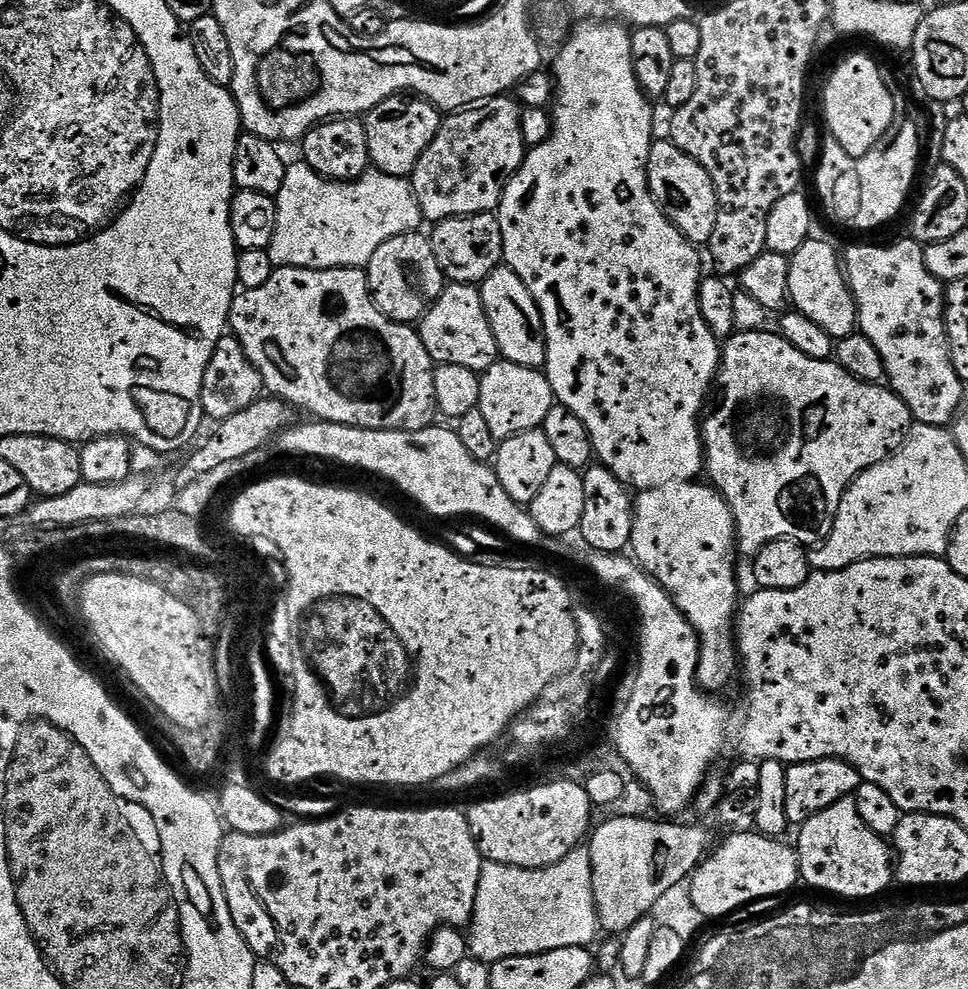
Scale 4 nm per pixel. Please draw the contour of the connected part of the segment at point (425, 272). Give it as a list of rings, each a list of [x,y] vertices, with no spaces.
[[[419,231],[407,232],[405,236],[395,236],[382,242],[382,246],[374,250],[374,258],[370,258],[366,265],[372,297],[377,306],[397,324],[412,326],[423,320],[446,287],[445,265],[431,239],[420,235]]]

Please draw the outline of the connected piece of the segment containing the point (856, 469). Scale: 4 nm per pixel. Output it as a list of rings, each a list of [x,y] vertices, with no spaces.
[[[764,330],[737,331],[727,337],[722,348],[718,384],[719,387],[720,384],[724,387],[724,408],[732,415],[732,444],[728,444],[728,432],[724,428],[705,427],[702,432],[706,449],[706,476],[709,476],[707,479],[723,496],[728,504],[728,509],[732,511],[732,518],[736,521],[736,538],[739,551],[743,555],[745,552],[748,558],[754,557],[769,540],[784,537],[798,538],[805,546],[819,545],[830,534],[830,530],[836,521],[838,506],[842,502],[846,490],[856,481],[856,477],[862,475],[866,469],[881,464],[883,460],[893,456],[904,445],[904,441],[908,439],[908,434],[912,431],[914,423],[913,414],[906,406],[906,402],[902,402],[902,398],[896,395],[891,387],[885,386],[883,383],[868,384],[864,380],[854,378],[841,364],[836,363],[835,359],[815,360],[807,356],[802,350],[795,348],[791,342],[784,339],[783,335],[776,333],[775,336],[772,332],[762,331]]]

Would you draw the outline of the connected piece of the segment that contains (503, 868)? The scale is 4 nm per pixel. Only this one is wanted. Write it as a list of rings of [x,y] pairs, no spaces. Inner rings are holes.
[[[588,850],[571,852],[562,862],[549,868],[511,868],[505,864],[485,863],[480,871],[476,905],[470,925],[470,952],[477,960],[495,962],[502,958],[538,954],[559,948],[591,945],[598,933],[596,903],[592,893],[592,854]]]

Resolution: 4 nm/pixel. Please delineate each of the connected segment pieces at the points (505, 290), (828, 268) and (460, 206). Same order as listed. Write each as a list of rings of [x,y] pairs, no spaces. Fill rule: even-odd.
[[[501,266],[484,279],[481,296],[499,355],[509,364],[543,369],[548,362],[548,339],[544,333],[542,314],[522,278],[518,278],[511,268]]]
[[[808,239],[790,257],[788,296],[795,311],[801,316],[810,318],[810,322],[822,326],[822,330],[826,330],[826,334],[830,334],[833,341],[837,341],[857,331],[856,299],[852,296],[852,287],[848,284],[841,253],[839,251],[836,253],[834,245],[816,239]]]
[[[508,94],[493,96],[441,119],[434,142],[426,146],[410,177],[416,201],[420,204],[420,215],[425,221],[439,222],[499,209],[504,187],[520,169],[526,155],[522,108],[510,97]]]

